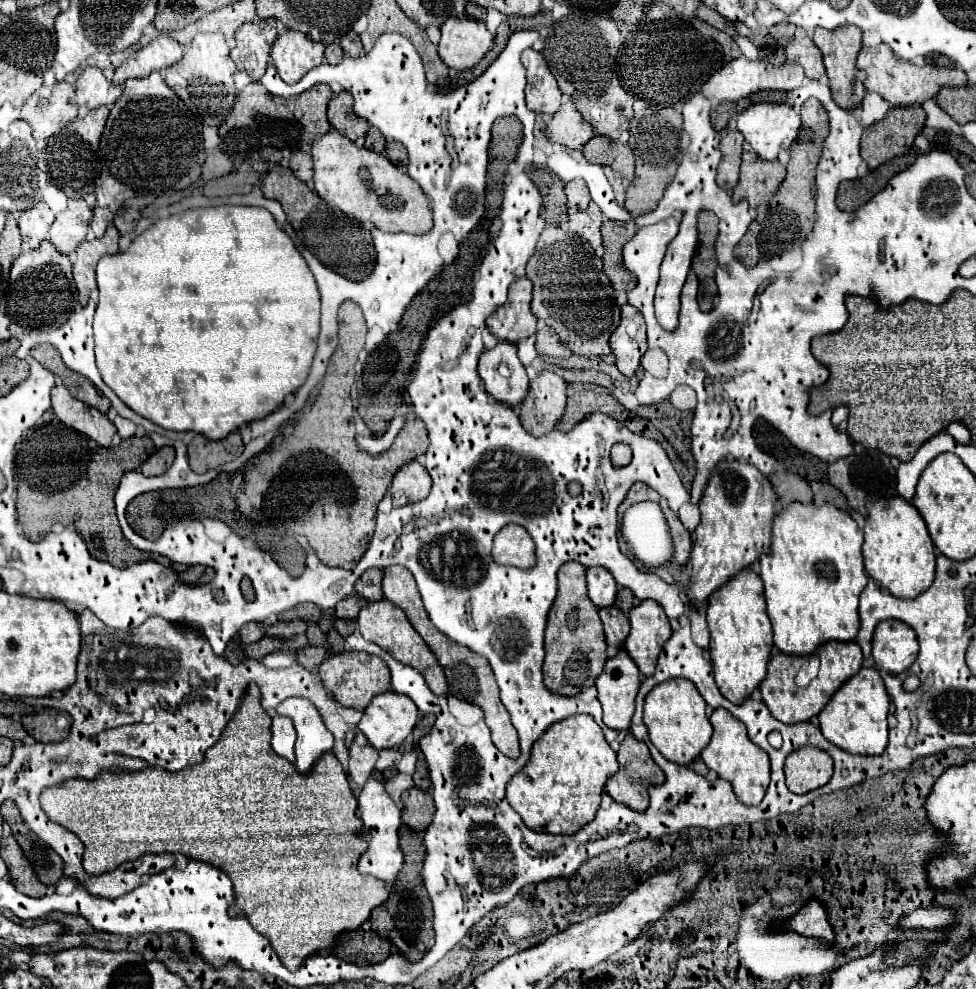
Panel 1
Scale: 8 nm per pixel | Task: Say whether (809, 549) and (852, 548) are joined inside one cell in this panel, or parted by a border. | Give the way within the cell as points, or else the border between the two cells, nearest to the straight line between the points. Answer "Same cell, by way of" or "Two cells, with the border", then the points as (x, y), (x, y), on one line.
Same cell, by way of (841, 550)

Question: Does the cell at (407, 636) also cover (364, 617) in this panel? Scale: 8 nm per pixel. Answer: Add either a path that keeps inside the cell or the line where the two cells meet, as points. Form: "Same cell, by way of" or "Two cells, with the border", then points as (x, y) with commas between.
Same cell, by way of (404, 629)

